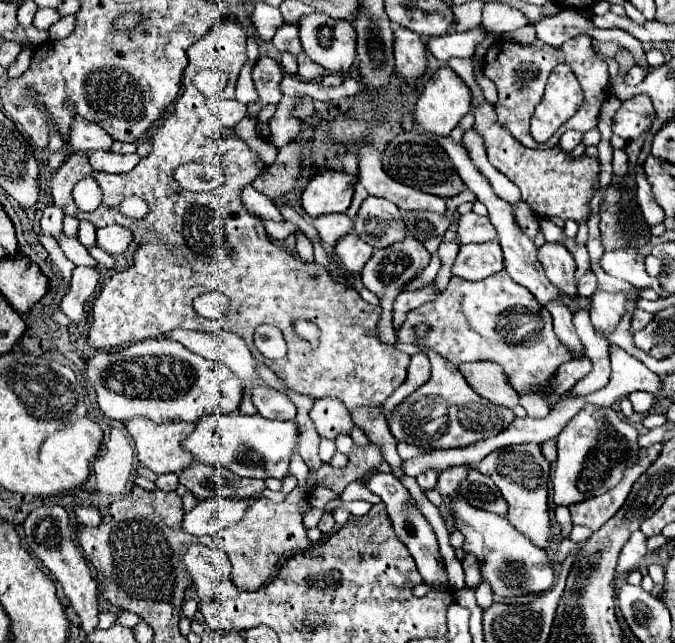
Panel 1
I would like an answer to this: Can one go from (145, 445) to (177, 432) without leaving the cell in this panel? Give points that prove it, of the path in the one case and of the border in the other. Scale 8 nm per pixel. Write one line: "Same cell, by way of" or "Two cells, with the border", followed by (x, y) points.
Same cell, by way of (153, 440)

